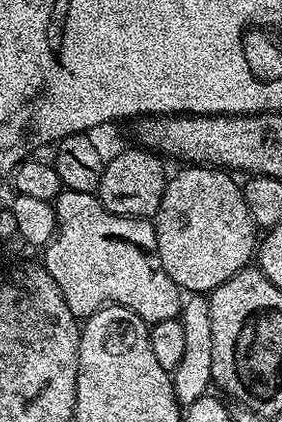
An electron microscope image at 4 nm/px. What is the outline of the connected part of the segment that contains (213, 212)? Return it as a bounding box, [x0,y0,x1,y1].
[152,164,256,295]

